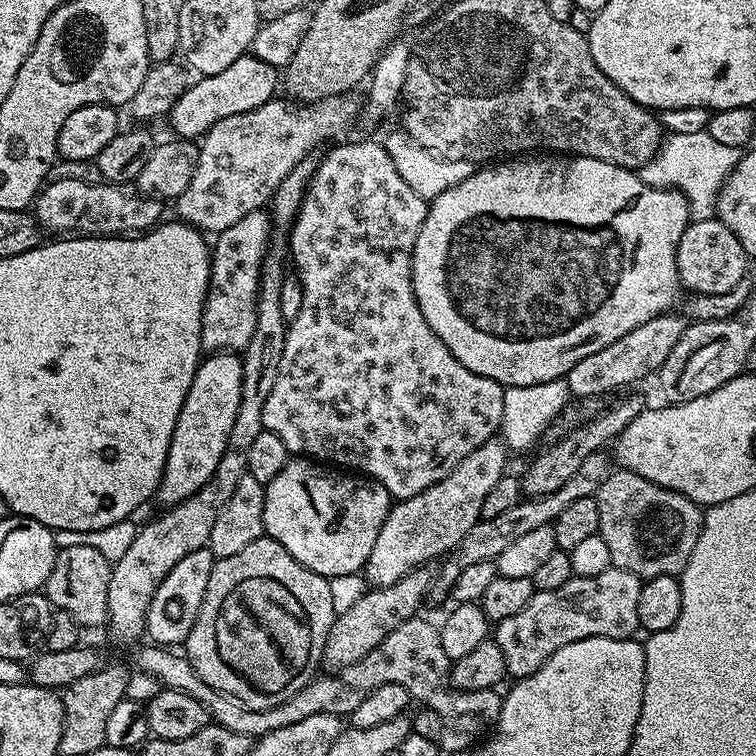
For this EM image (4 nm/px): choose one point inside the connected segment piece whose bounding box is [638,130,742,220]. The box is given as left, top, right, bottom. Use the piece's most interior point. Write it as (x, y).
(695, 165)

